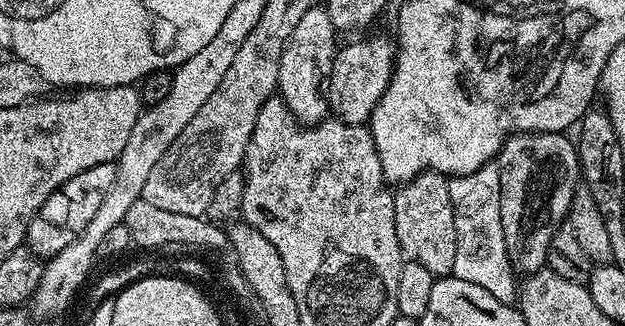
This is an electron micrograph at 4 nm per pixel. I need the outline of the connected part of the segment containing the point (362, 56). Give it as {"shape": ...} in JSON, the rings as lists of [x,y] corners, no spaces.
{"shape":[[[375,34],[372,38],[359,36],[356,42],[348,46],[340,45],[335,51],[335,59],[331,61],[331,71],[327,81],[327,104],[330,113],[339,121],[354,126],[367,126],[373,112],[385,96],[385,88],[389,88],[389,80],[395,71],[395,55],[397,46],[383,34]]]}

